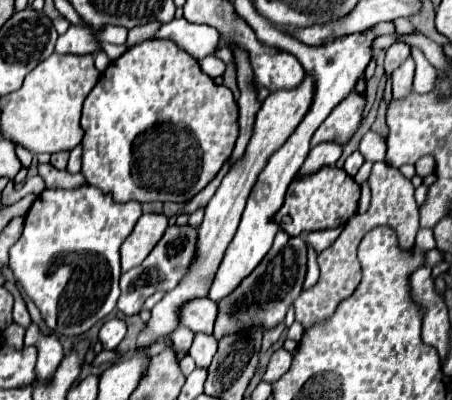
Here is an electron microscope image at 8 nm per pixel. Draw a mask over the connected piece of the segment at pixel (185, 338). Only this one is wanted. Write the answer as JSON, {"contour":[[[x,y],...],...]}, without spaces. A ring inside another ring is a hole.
{"contour":[[[179,326],[172,334],[173,347],[179,351],[188,351],[191,347],[194,333],[184,326]]]}

